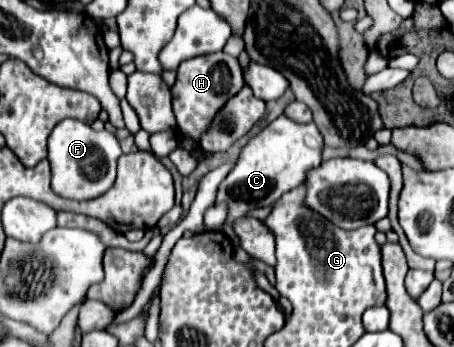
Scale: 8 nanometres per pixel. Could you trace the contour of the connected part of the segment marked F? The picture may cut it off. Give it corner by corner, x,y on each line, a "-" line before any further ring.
64,118
48,138
48,162
52,166
52,188
72,200
88,200
104,194
116,180
116,162
122,154
118,138
110,130
94,130
88,122

